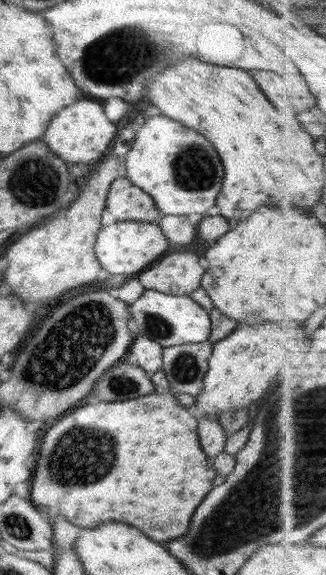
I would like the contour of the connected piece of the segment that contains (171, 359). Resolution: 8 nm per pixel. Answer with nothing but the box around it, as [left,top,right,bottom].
[162,343,212,396]

